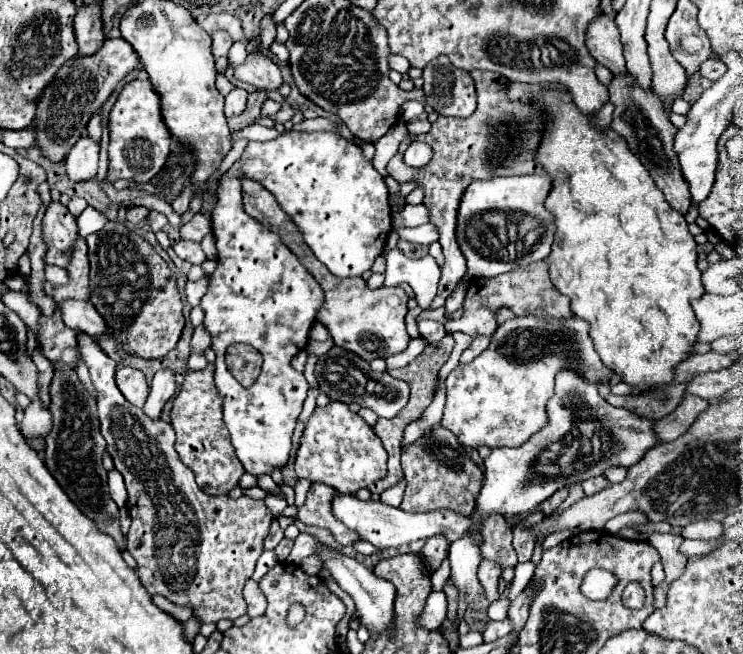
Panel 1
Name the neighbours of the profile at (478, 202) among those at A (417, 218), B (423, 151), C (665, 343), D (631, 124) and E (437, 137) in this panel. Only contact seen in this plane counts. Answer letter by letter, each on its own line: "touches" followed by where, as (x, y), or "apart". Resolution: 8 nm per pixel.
A: apart
B: apart
C: touches (549, 213)
D: apart
E: touches (460, 200)

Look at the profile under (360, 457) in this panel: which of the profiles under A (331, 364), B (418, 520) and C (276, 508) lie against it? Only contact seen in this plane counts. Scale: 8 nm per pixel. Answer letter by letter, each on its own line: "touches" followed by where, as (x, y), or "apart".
A: touches (340, 401)
B: touches (345, 492)
C: apart

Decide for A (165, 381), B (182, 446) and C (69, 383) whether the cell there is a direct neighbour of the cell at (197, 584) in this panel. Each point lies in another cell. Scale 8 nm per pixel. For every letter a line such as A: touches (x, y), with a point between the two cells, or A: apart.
A: touches (148, 416)
B: touches (189, 467)
C: touches (99, 425)

